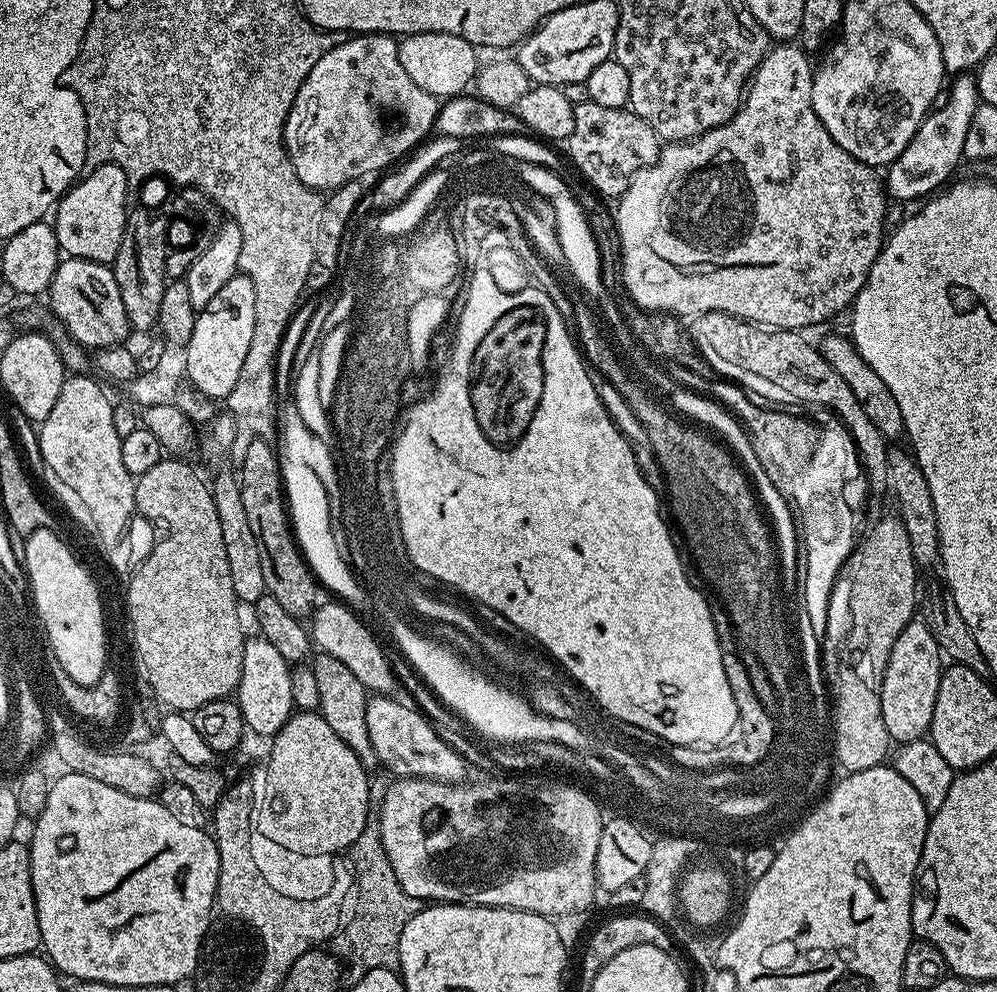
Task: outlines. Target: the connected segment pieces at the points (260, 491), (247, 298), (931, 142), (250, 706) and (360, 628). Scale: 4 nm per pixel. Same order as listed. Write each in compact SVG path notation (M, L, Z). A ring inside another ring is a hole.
M267 440L251 443L246 458L238 466L242 506L246 509L250 530L254 530L254 539L258 541L258 555L262 557L262 578L266 578L265 593L274 597L291 616L304 618L317 607L318 581L296 543L285 501L284 480L281 476L282 460L281 457L276 457L276 452L271 447L273 445Z
M243 274L230 278L206 307L196 313L194 334L186 346L186 380L204 396L223 401L234 390L254 334L254 282Z
M975 75L960 76L953 82L952 89L944 100L945 108L938 112L929 111L928 115L921 119L920 128L914 138L910 138L906 150L902 150L902 154L894 163L887 165L886 192L893 201L923 201L937 190L943 189L953 179L952 171L959 166L964 156L970 118L974 118L974 110L978 110L981 103Z
M259 634L249 635L242 650L242 678L234 693L240 705L245 729L256 736L271 738L282 730L284 723L294 715L290 698L292 668L288 660L278 654L278 649Z
M321 603L319 607L311 613L310 635L312 643L325 656L338 658L351 670L362 682L362 686L367 688L372 694L392 694L397 690L396 676L392 673L392 668L388 665L388 660L384 657L384 652L380 649L381 641L372 635L372 629L365 625L351 608L343 603L336 604Z

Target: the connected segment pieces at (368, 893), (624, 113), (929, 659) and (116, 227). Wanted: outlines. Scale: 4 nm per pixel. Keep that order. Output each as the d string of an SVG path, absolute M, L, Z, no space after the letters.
M376 822L368 823L362 830L362 834L358 834L358 838L352 843L350 849L350 871L352 874L352 882L354 885L354 895L350 900L350 908L352 904L352 917L343 921L342 927L337 931L334 937L334 949L335 955L339 957L345 965L353 964L354 967L360 968L359 970L367 970L370 968L391 968L393 970L399 969L400 966L400 939L402 938L402 930L406 926L406 922L410 922L410 918L414 918L414 914L418 914L422 907L422 901L418 897L411 897L410 894L406 894L406 891L400 885L398 878L395 877L394 870L391 869L390 862L388 861L387 854L383 850L382 838L380 837L379 826Z
M583 103L576 104L574 130L568 136L566 147L577 170L601 197L618 198L627 190L635 172L649 168L660 157L662 141L647 122L628 108Z
M914 618L898 634L898 642L894 642L894 650L890 650L890 662L886 662L886 674L882 678L882 722L886 722L889 741L897 745L915 740L923 740L929 735L934 718L934 702L938 702L938 682L942 671L942 653L938 642L934 642L934 634L924 625L923 620Z
M103 164L77 180L54 209L54 227L61 253L68 258L111 265L128 226L128 191L130 185L126 174L117 164Z

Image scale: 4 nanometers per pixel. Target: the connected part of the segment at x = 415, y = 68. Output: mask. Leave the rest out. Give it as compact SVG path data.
M412 32L398 43L398 62L402 62L406 75L422 86L426 94L437 98L465 95L473 87L478 63L478 49L458 34L445 32Z

